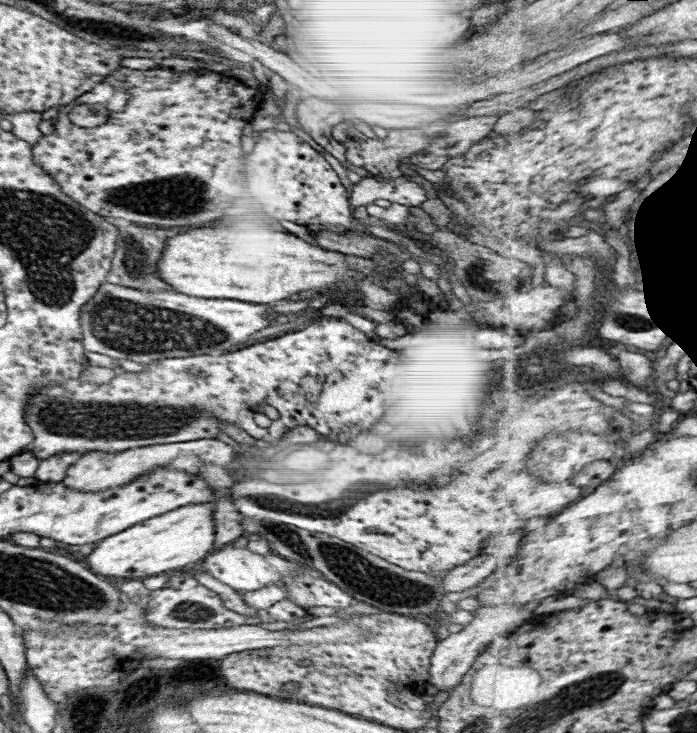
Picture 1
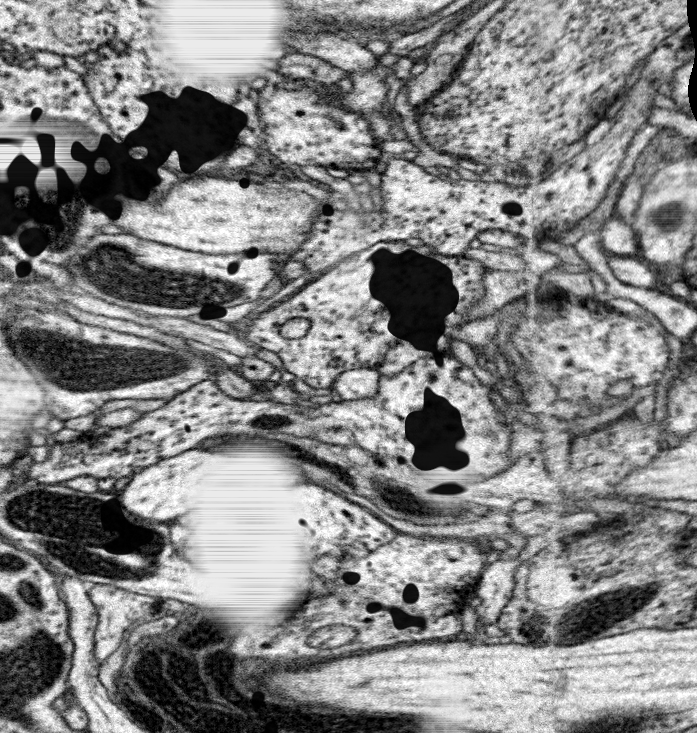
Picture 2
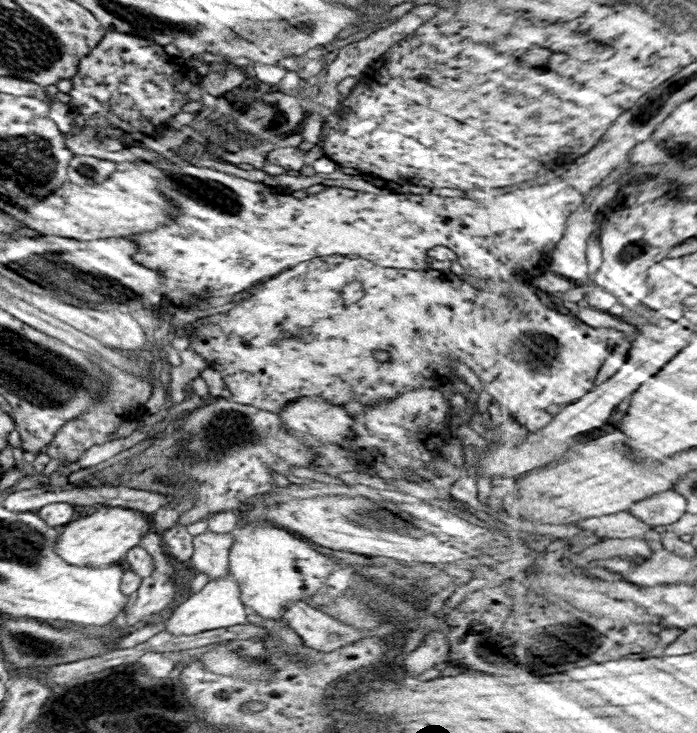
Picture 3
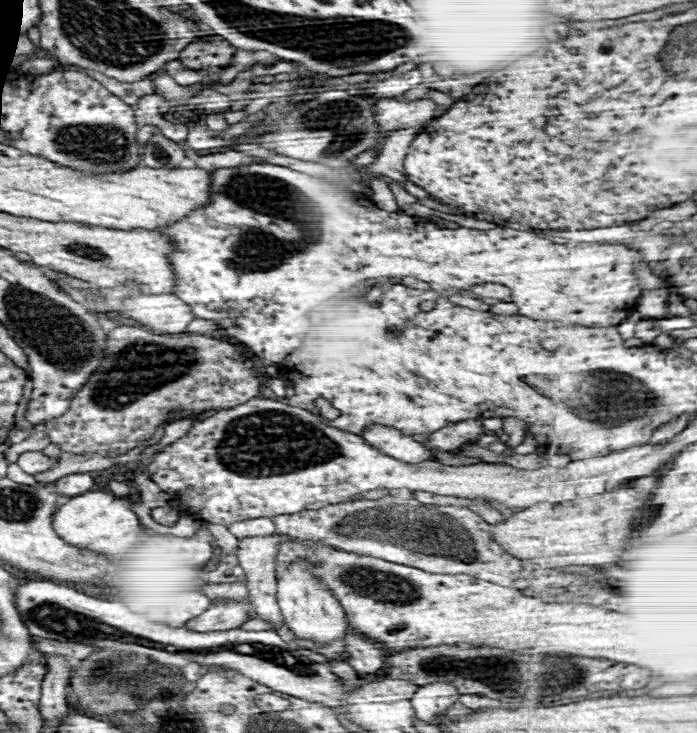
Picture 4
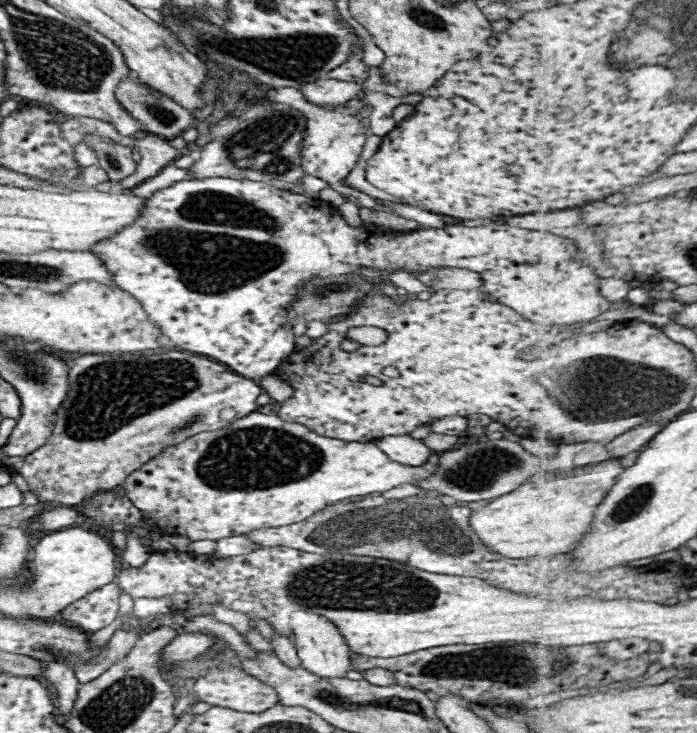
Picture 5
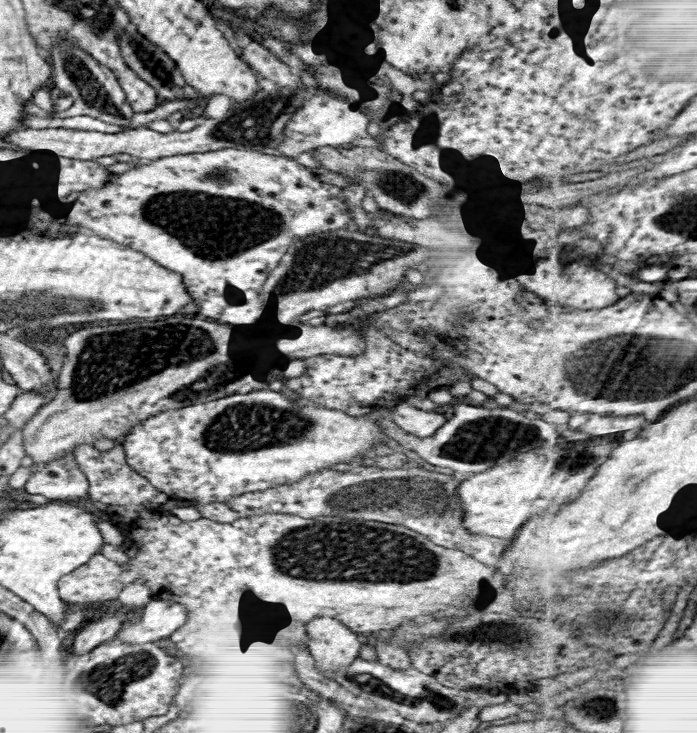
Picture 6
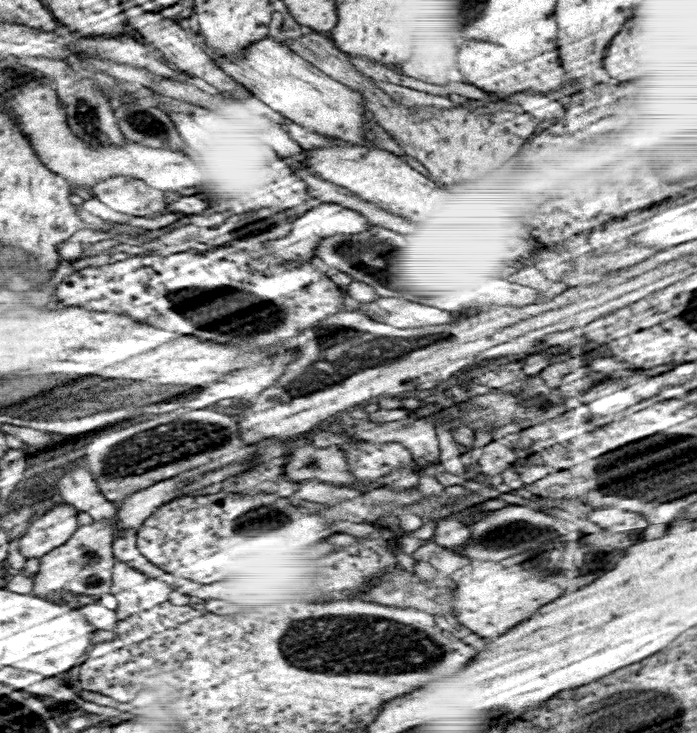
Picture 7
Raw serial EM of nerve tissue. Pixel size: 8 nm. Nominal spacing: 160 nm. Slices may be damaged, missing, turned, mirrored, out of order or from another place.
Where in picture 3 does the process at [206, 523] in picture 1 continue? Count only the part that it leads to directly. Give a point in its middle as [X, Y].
[104, 537]

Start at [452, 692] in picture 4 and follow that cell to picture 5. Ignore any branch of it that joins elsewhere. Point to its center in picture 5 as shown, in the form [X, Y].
[466, 730]

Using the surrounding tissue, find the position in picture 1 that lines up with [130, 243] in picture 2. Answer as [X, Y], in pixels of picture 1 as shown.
[111, 291]

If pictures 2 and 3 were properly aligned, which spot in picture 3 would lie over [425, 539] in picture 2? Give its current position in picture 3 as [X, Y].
[387, 558]

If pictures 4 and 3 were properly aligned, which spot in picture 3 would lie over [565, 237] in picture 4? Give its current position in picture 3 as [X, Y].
[481, 194]

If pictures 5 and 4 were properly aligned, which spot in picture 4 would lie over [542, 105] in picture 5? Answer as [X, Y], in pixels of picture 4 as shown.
[582, 119]

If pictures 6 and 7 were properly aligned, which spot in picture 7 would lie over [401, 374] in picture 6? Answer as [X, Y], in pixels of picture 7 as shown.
[424, 467]

